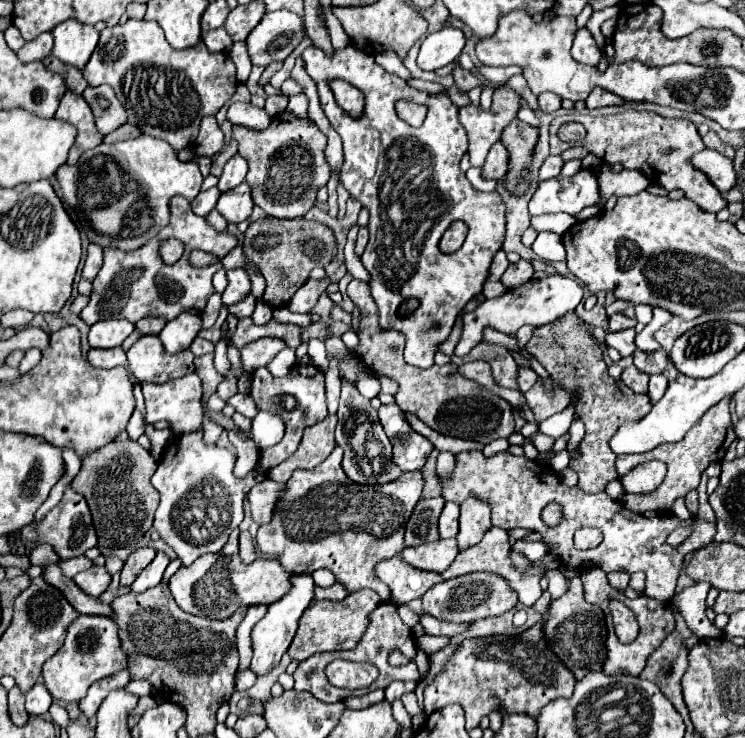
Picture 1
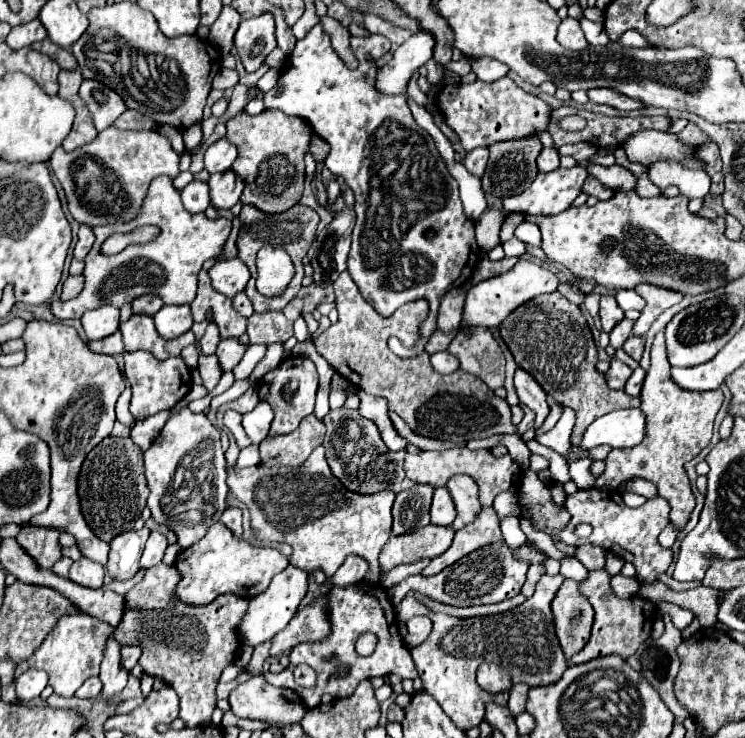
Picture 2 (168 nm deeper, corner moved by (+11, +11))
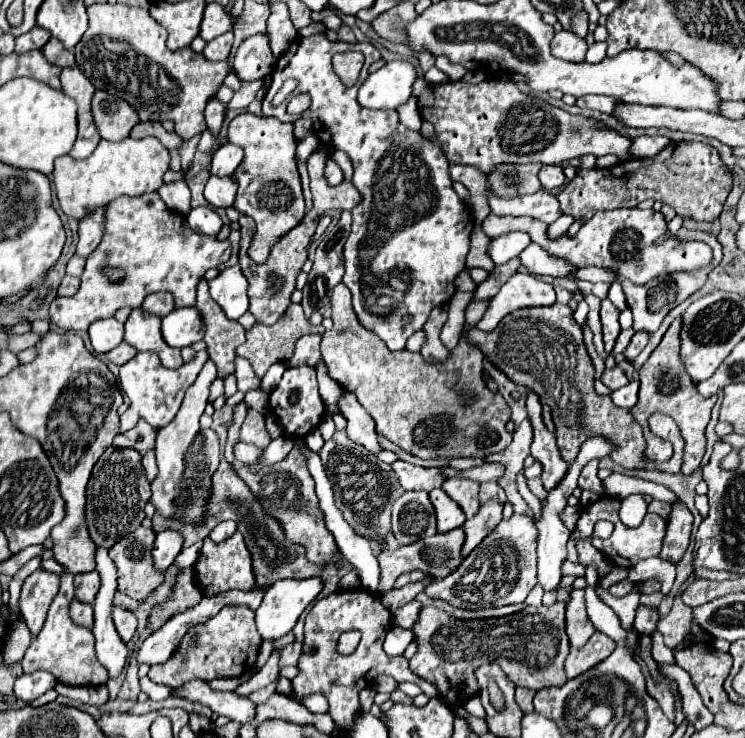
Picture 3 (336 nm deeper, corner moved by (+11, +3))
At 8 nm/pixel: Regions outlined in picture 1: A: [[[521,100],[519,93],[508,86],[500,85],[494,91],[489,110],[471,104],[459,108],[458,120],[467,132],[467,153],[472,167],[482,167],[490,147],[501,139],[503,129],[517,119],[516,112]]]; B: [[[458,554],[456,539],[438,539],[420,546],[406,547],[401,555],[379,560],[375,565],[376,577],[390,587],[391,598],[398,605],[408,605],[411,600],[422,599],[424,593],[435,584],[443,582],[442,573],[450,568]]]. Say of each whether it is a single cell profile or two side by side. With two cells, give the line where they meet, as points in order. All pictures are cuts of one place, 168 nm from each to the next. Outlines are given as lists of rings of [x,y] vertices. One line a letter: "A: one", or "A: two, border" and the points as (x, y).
A: one
B: two, border (401, 555), (407, 563), (414, 567), (436, 571), (441, 574)

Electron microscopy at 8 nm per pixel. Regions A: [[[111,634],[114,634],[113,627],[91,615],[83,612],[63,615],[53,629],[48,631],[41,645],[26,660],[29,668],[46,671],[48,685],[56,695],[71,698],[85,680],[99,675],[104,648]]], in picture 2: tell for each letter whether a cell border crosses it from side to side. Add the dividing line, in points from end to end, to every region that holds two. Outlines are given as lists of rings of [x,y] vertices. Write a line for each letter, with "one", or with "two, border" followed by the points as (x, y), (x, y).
A: one

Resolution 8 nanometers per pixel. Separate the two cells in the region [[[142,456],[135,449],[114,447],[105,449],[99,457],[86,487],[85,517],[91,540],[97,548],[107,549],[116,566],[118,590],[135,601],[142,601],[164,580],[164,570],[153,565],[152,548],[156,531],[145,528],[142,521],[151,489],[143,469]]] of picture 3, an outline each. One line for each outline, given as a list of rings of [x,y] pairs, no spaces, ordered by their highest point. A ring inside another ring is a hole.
[[[111,444],[93,466],[86,487],[85,517],[88,533],[97,548],[109,550],[142,525],[143,510],[152,494],[141,464],[142,456],[135,449],[119,449]]]
[[[140,526],[137,530],[133,530],[133,533],[129,533],[129,536],[122,537],[108,550],[109,557],[116,566],[118,590],[138,602],[146,599],[148,594],[152,593],[164,580],[165,571],[153,565],[152,548],[155,537],[155,530]]]

